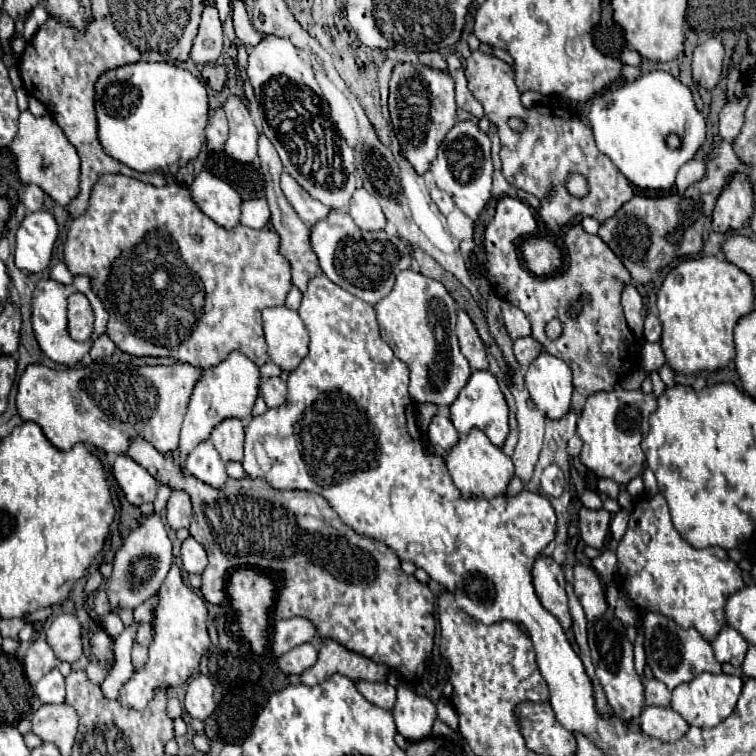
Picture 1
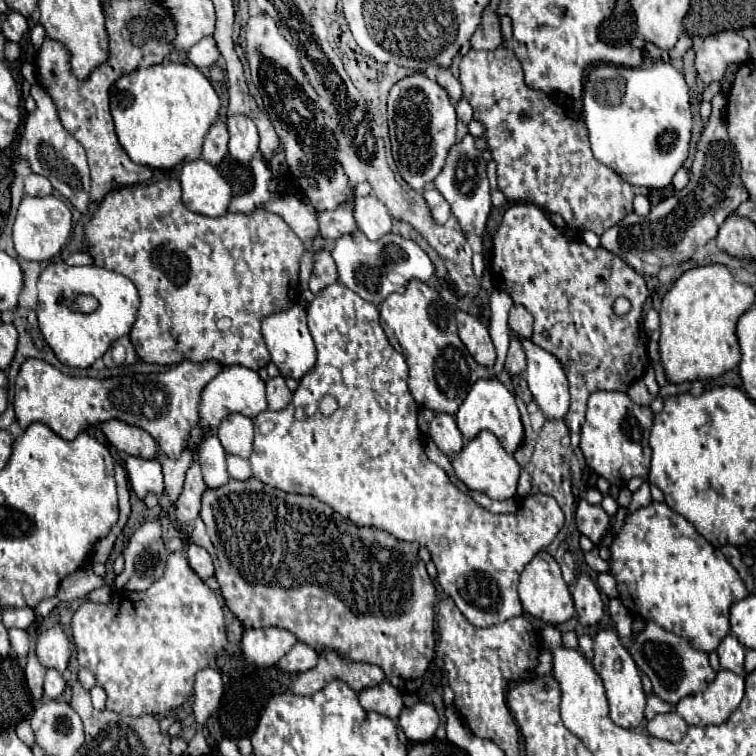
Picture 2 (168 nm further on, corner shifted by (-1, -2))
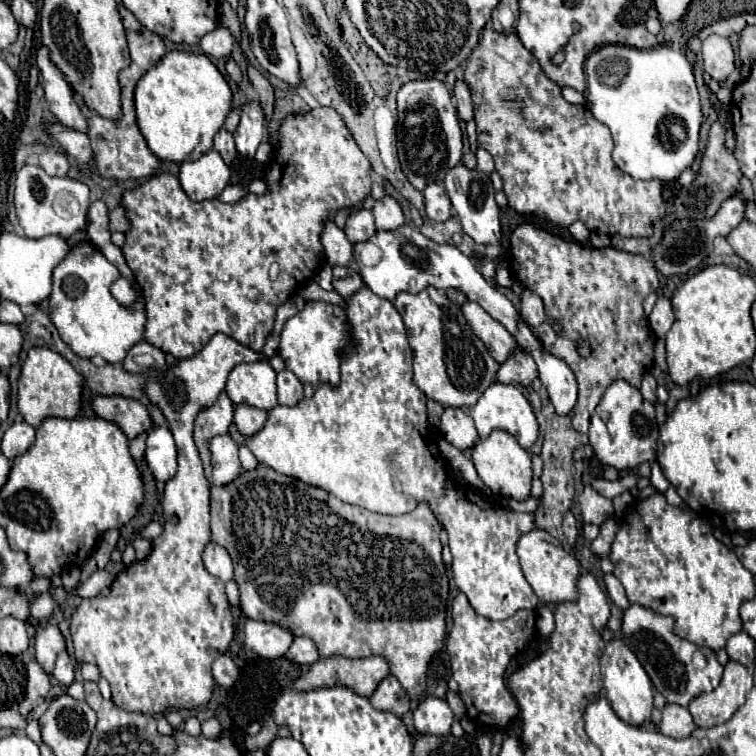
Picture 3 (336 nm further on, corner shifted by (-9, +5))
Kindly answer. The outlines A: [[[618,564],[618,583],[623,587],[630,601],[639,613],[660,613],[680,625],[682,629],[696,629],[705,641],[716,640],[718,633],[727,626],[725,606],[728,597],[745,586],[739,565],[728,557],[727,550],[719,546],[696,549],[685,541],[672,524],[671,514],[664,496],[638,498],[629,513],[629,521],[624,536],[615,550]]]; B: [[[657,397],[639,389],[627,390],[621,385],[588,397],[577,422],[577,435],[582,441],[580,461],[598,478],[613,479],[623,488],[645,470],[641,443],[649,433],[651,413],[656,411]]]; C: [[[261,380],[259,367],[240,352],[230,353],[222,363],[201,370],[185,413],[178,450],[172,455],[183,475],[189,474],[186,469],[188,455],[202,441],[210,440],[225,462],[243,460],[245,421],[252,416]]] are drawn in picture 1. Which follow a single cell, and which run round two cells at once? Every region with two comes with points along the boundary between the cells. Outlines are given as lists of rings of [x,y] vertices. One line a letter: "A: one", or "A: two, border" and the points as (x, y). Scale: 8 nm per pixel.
A: one
B: one
C: two, border (244, 421), (234, 416), (224, 418), (210, 432), (209, 439)

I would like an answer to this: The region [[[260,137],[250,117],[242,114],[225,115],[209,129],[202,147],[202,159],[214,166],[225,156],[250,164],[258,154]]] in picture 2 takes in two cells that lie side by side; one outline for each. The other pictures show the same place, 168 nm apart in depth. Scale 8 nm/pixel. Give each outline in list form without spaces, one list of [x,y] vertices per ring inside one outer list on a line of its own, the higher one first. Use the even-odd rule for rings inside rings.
[[[225,115],[224,119],[229,132],[228,156],[238,162],[250,164],[253,156],[259,153],[257,126],[247,115]]]
[[[220,118],[205,135],[202,147],[202,159],[214,166],[228,156],[229,132],[226,120]]]

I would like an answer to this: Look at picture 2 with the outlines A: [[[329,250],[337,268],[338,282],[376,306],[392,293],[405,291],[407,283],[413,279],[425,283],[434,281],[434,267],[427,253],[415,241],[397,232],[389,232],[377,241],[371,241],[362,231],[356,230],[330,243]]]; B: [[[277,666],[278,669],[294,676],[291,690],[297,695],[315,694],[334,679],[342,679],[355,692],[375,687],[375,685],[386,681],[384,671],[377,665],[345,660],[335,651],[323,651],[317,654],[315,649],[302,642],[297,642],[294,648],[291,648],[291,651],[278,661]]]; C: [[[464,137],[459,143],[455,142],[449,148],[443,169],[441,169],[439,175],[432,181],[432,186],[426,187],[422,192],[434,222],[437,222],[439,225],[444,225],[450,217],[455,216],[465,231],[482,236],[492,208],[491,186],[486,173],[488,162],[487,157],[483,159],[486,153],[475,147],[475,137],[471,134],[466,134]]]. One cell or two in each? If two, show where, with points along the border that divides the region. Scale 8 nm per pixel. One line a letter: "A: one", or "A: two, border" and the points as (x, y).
A: one
B: two, border (318, 654), (314, 666), (293, 675)
C: two, border (432, 186), (446, 200), (452, 215)

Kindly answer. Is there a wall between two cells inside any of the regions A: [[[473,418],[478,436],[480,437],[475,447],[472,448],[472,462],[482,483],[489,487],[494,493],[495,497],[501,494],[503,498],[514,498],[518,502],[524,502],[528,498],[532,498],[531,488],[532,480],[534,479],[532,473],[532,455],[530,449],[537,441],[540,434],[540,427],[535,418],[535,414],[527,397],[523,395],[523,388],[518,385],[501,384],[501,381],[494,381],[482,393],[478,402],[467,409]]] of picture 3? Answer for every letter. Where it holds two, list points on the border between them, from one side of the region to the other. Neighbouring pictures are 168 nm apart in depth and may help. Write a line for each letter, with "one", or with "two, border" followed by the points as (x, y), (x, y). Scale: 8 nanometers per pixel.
A: two, border (480, 439), (486, 437), (495, 429), (504, 429), (522, 447), (528, 450)

